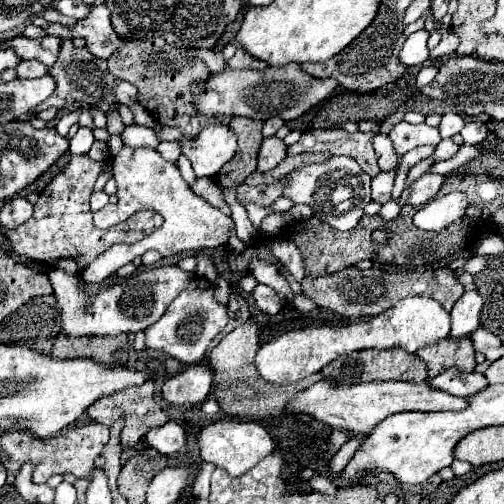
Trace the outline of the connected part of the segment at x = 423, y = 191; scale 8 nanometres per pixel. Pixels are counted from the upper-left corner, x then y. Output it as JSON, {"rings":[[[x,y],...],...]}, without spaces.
{"rings":[[[425,172],[419,180],[415,180],[415,184],[411,186],[411,194],[407,196],[407,204],[411,206],[423,206],[425,202],[429,202],[431,198],[435,198],[435,194],[439,192],[441,184],[443,184],[443,176],[439,174],[431,174]]]}

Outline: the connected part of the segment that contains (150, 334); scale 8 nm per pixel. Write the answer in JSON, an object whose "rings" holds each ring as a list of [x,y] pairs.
{"rings":[[[195,276],[191,280],[191,284],[187,286],[187,290],[183,290],[179,294],[179,298],[175,298],[167,312],[145,330],[145,346],[153,348],[153,350],[161,350],[171,358],[177,358],[183,364],[197,364],[207,346],[211,344],[211,340],[221,332],[221,328],[227,324],[229,314],[227,314],[227,306],[219,304],[213,296],[215,286],[207,280],[207,278],[199,278]]]}

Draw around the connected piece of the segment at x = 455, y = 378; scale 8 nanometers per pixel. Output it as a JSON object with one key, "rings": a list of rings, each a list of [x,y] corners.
{"rings":[[[449,368],[445,372],[441,372],[437,378],[433,378],[429,382],[433,388],[437,390],[445,390],[451,392],[453,396],[475,396],[475,392],[481,392],[483,388],[487,388],[487,378],[485,374],[465,374],[459,372],[457,368]]]}

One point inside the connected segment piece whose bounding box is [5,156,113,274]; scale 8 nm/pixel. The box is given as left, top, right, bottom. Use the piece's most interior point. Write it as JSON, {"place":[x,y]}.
{"place":[61,234]}

